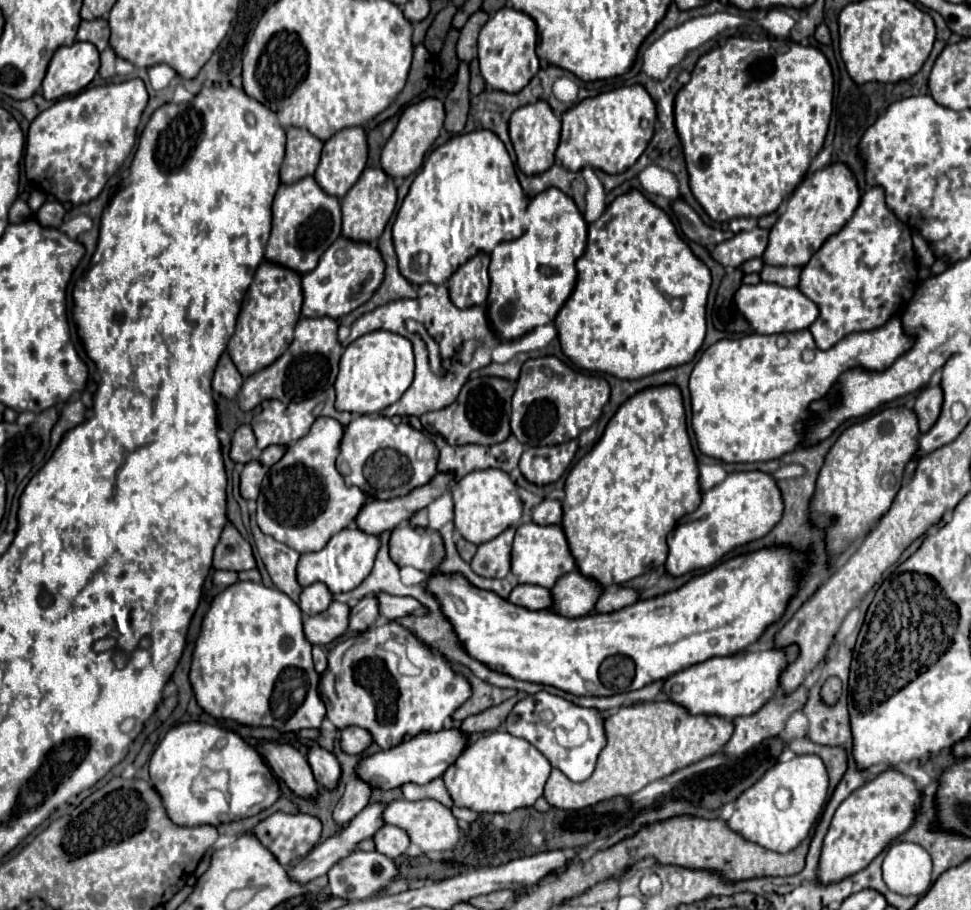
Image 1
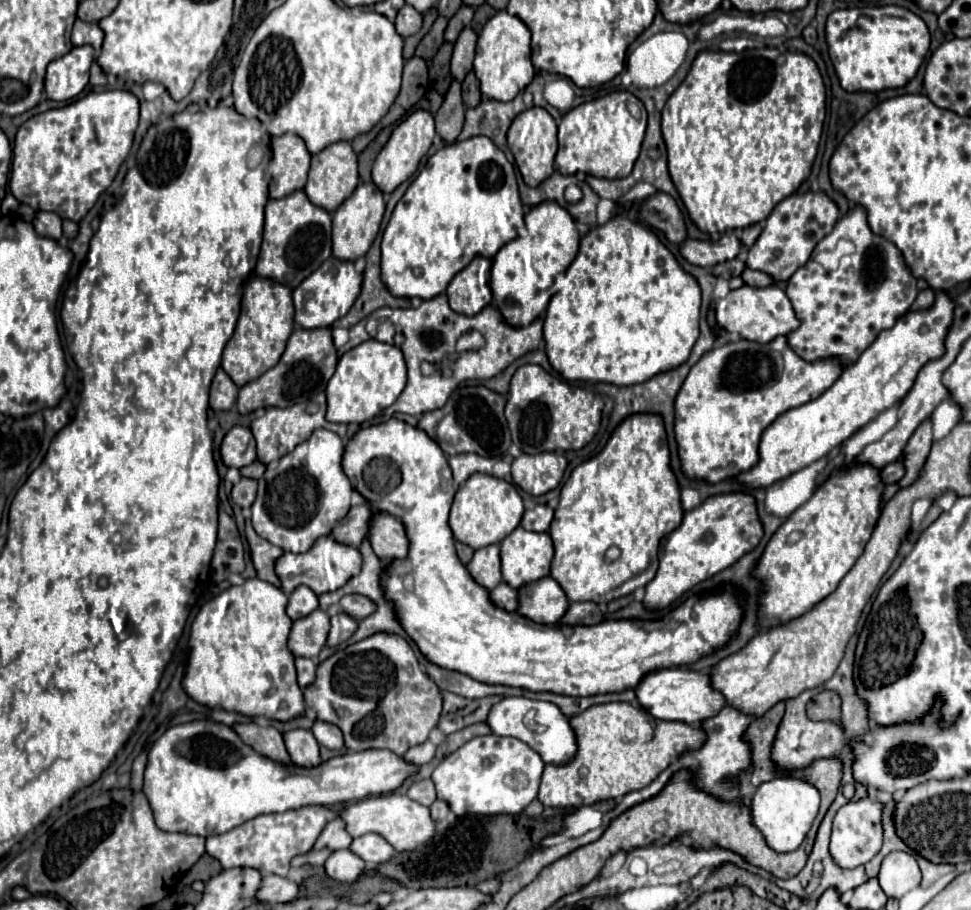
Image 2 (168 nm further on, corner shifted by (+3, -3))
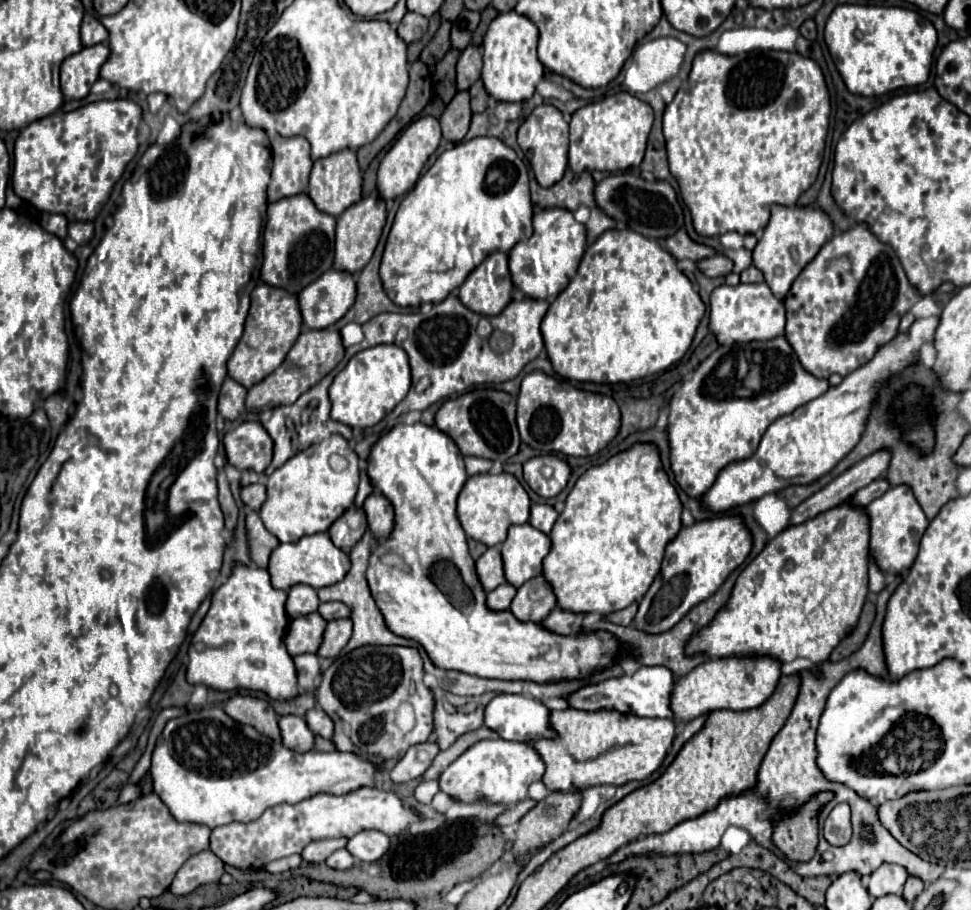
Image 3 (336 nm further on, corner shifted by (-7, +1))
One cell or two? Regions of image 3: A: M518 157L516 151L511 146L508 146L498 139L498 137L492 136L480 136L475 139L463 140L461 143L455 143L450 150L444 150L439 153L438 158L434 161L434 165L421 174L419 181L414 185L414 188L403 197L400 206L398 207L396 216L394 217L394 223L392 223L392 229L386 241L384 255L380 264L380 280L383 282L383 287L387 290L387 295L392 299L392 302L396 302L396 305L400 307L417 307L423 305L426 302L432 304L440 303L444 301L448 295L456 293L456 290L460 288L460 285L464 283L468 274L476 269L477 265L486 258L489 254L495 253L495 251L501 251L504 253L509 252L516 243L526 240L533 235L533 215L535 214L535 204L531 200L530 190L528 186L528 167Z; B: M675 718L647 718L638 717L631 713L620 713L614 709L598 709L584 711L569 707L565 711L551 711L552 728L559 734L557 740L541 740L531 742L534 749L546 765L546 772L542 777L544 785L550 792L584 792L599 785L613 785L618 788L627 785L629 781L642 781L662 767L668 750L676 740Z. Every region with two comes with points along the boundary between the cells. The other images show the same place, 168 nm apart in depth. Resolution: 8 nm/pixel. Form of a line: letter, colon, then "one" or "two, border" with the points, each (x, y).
A: one
B: one

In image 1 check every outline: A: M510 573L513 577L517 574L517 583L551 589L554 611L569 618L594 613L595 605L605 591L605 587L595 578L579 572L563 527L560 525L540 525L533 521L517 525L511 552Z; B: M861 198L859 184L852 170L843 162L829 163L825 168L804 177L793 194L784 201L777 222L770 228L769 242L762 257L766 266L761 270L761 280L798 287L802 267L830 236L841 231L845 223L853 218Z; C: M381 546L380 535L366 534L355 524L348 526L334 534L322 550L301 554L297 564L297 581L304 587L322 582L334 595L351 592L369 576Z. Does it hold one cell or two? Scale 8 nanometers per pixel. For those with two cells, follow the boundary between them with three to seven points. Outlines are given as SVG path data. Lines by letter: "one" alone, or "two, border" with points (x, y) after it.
A: two, border (578, 569), (562, 575), (551, 589)
B: two, border (766, 265), (799, 265), (801, 267)
C: one

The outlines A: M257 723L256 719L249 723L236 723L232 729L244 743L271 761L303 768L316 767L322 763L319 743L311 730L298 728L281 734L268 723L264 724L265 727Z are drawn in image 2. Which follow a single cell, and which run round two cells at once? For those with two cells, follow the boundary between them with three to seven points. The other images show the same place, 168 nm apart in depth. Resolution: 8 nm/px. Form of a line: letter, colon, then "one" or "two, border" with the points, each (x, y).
A: two, border (282, 734), (283, 745), (291, 763)

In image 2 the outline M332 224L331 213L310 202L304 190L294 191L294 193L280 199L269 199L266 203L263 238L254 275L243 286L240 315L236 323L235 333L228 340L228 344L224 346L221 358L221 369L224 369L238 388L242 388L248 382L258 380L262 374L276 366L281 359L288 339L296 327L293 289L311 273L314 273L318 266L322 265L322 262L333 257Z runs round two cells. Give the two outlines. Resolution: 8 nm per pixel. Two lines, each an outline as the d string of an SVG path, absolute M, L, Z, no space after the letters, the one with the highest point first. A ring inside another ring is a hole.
M304 190L294 191L280 199L269 199L264 209L263 238L254 275L277 281L291 290L295 289L306 277L314 273L322 262L333 257L332 224L331 213L310 202Z
M252 275L243 286L240 301L240 315L235 333L224 346L221 358L221 369L224 369L238 388L258 380L262 374L278 364L296 327L293 290L277 281Z

